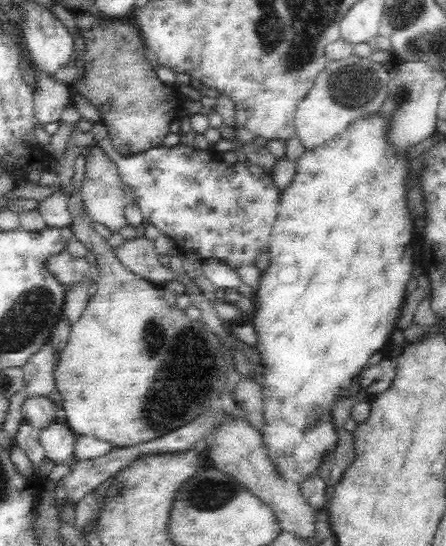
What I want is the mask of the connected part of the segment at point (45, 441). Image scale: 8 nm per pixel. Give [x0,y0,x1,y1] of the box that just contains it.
[40,422,76,466]

